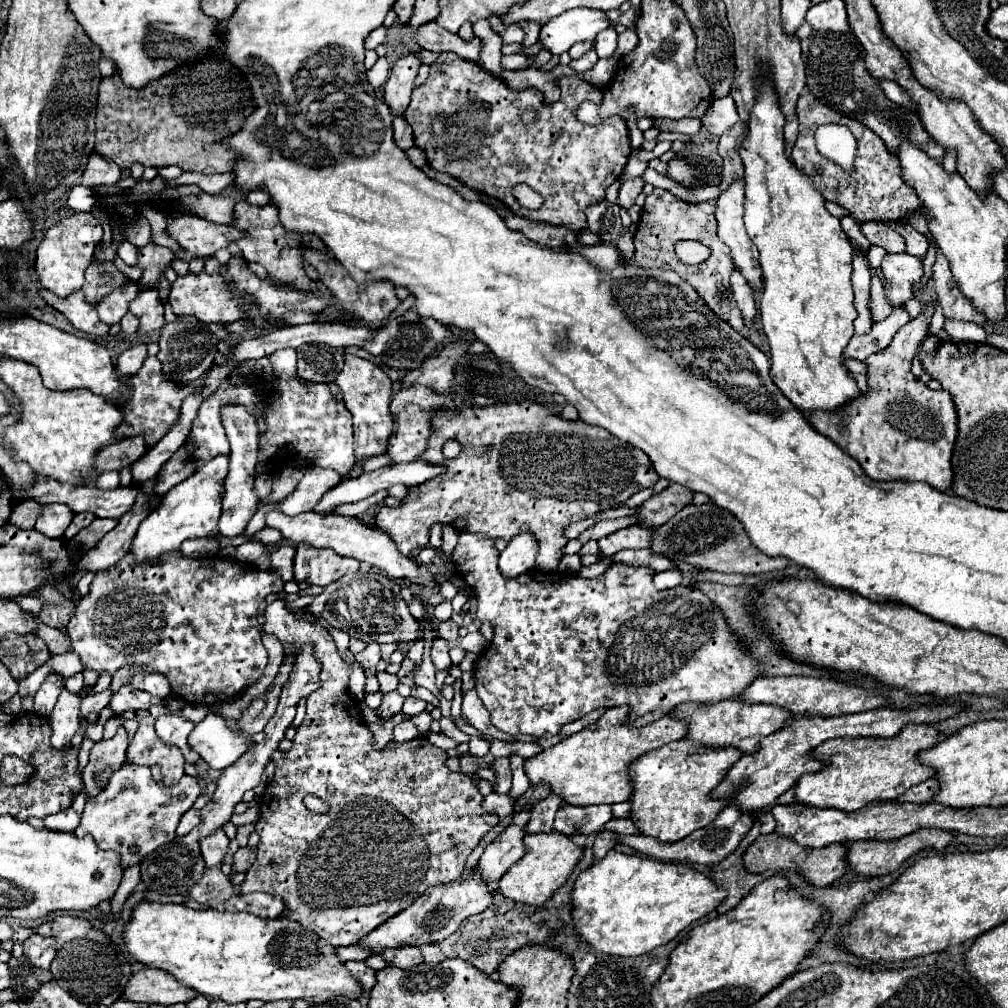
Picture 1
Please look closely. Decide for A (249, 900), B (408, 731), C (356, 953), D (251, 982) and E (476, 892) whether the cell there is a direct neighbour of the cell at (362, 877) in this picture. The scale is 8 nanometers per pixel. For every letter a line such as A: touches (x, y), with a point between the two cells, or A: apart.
A: touches (268, 893)
B: touches (404, 742)
C: touches (347, 945)
D: touches (310, 929)
E: touches (408, 906)

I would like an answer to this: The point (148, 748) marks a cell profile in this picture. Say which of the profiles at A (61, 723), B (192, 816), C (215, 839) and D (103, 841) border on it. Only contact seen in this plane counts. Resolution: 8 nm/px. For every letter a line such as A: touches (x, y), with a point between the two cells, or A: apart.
A: apart
B: apart
C: apart
D: touches (137, 764)

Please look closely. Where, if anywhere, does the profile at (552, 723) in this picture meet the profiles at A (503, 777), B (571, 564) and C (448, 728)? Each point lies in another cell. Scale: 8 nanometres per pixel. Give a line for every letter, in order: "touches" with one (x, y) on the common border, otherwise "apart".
A: apart
B: touches (567, 572)
C: apart

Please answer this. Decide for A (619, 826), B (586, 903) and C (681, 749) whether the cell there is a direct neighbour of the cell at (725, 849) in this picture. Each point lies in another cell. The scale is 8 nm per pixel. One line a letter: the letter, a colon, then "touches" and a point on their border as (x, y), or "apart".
A: touches (629, 834)
B: touches (663, 860)
C: touches (687, 835)

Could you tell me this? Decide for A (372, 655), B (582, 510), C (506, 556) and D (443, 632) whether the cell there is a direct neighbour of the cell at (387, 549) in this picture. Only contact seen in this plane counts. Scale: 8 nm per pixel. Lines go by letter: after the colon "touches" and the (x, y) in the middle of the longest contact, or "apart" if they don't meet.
A: apart
B: touches (395, 543)
C: apart
D: apart

